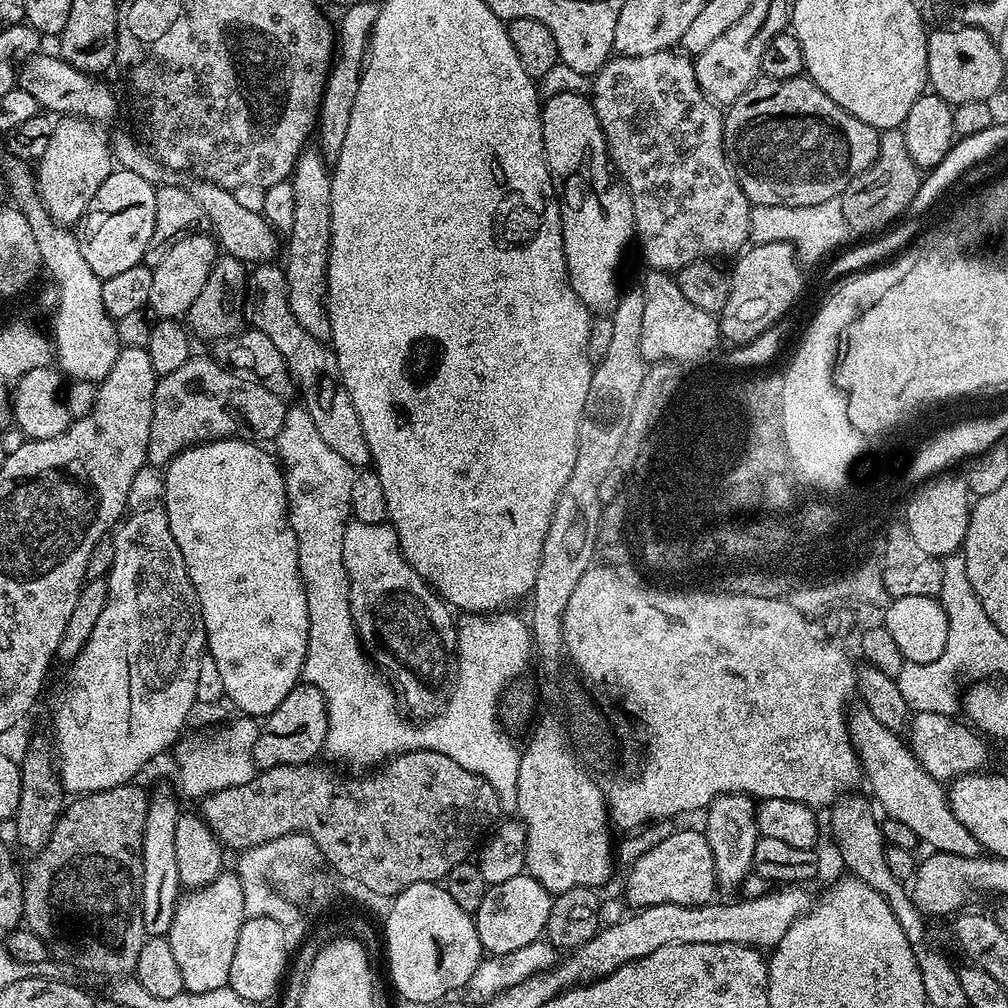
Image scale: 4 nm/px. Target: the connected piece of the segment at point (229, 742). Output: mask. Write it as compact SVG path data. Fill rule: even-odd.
M238 716L238 719L226 726L192 736L185 735L178 740L172 759L181 790L188 797L201 800L218 790L252 781L258 771L253 754L254 744L260 737L260 729L261 725L253 717Z

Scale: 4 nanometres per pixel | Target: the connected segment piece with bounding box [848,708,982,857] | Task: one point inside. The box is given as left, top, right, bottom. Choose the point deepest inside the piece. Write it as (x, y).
(900, 786)

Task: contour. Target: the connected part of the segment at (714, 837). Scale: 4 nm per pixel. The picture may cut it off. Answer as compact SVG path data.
M731 792L729 796L719 796L713 804L708 805L703 813L702 831L706 842L710 842L710 854L714 856L716 882L721 889L739 889L740 884L752 872L754 846L758 839L756 831L756 810L758 804L751 796L742 796Z

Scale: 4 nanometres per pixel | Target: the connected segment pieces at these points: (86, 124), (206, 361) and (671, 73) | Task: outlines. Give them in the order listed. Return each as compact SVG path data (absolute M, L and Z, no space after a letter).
M61 115L54 123L54 134L46 145L46 154L35 165L36 185L48 211L59 224L76 226L88 212L90 198L98 194L98 186L114 171L108 136L100 133L95 123L82 116Z
M194 354L188 358L185 365L178 366L173 373L157 379L155 393L152 395L148 461L152 466L162 468L178 453L195 444L231 439L238 435L253 438L258 442L273 441L281 432L287 409L283 397L270 393L270 390L260 383L233 371L225 364L220 364L211 355Z
M680 50L655 52L654 54L642 54L641 56L613 55L608 63L603 64L591 81L590 99L594 106L594 114L598 114L598 122L602 126L604 137L608 143L610 163L618 173L619 179L626 185L628 196L632 200L634 222L636 223L634 240L637 245L640 243L640 252L644 255L644 260L648 263L647 267L649 269L675 274L681 268L686 268L695 260L701 258L716 258L712 256L728 255L731 257L737 249L749 243L748 231L750 230L752 208L742 190L742 186L738 186L736 176L732 172L732 165L729 164L727 156L724 155L724 118L721 109L709 100L708 95L698 86L693 57Z

